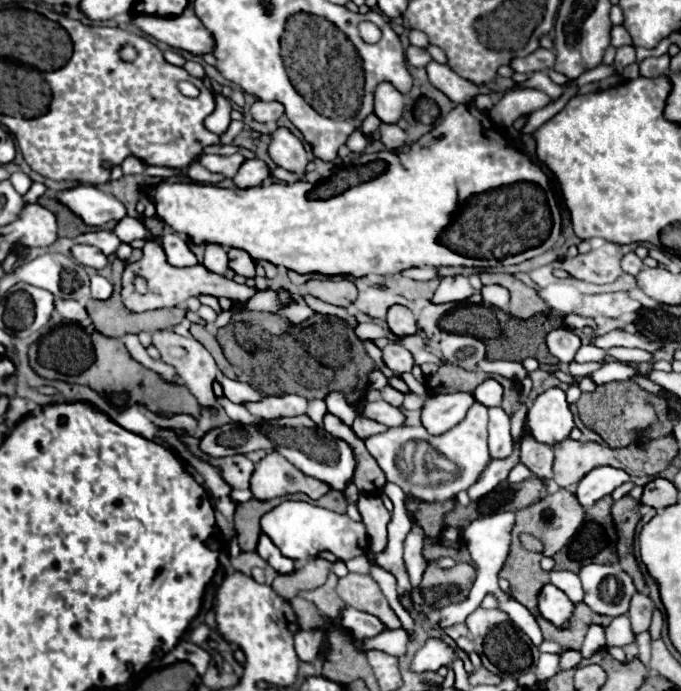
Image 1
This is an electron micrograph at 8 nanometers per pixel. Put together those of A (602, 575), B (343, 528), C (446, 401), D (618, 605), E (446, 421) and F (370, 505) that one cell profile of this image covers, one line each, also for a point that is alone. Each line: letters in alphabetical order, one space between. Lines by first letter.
A D
B
C E
F

